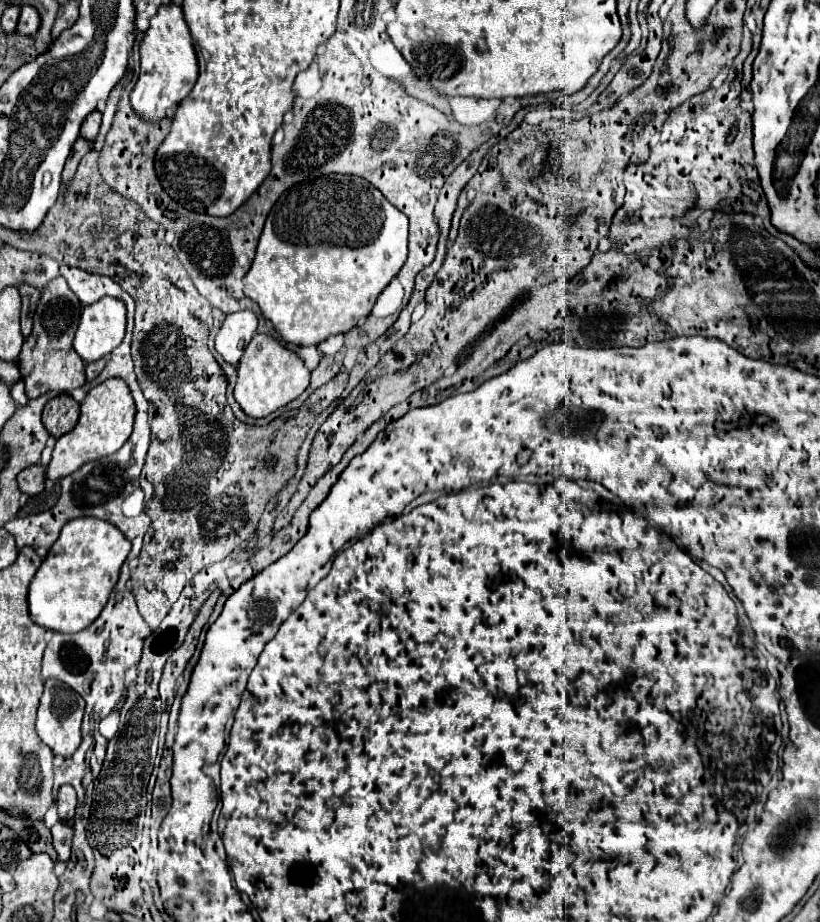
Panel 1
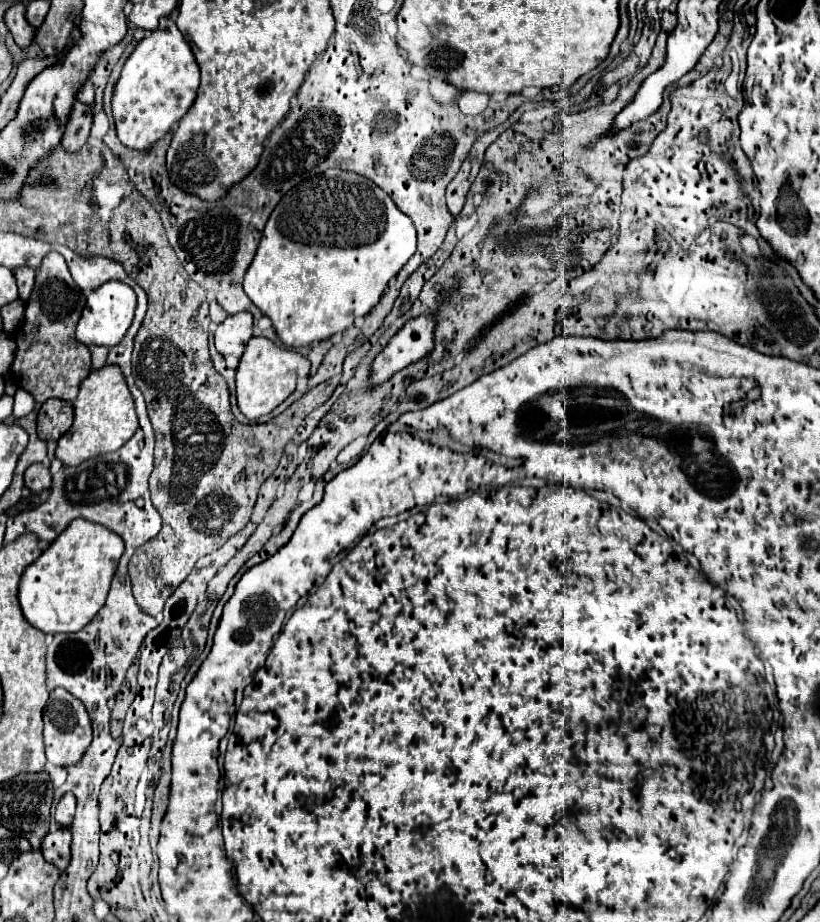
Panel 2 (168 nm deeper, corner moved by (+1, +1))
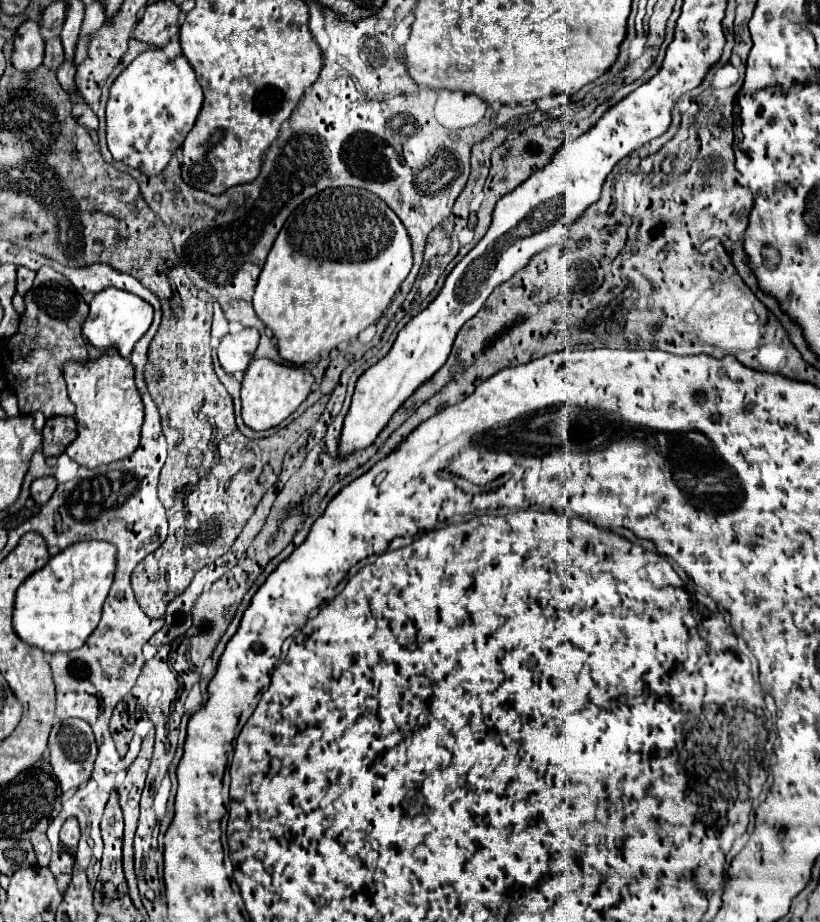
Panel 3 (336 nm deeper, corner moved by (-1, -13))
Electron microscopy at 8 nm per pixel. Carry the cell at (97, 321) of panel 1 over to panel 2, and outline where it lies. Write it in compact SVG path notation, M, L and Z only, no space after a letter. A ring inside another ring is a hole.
M107 282L101 288L93 290L87 296L87 304L83 308L83 314L77 324L77 340L85 346L115 346L125 336L127 328L131 326L133 312L135 312L135 292L125 286L123 282Z

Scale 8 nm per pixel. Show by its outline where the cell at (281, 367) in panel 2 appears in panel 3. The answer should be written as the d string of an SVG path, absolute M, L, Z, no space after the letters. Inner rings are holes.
M261 358L253 360L245 372L241 400L243 400L243 420L251 430L269 430L279 426L287 416L291 416L301 402L311 394L313 376L299 366L285 366L273 360Z

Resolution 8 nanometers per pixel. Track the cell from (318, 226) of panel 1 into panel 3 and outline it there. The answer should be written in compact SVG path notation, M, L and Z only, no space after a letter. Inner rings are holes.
M327 188L315 196L311 196L309 200L305 200L285 222L285 226L281 228L269 256L267 256L267 262L261 270L261 276L259 276L259 282L257 282L257 288L255 288L255 294L253 294L253 308L257 312L257 316L263 320L263 324L267 328L273 330L273 336L277 338L277 346L279 346L279 356L291 364L305 364L305 362L311 362L311 360L317 360L317 358L323 358L327 356L333 348L337 348L337 344L341 342L347 342L351 338L357 338L359 332L363 332L367 326L375 324L383 310L391 304L395 292L399 290L401 282L407 278L409 270L411 270L411 264L413 264L413 258L411 258L411 240L409 240L409 234L405 230L405 226L401 224L401 220L397 218L397 214L375 194L371 194L369 190L361 190L361 188Z

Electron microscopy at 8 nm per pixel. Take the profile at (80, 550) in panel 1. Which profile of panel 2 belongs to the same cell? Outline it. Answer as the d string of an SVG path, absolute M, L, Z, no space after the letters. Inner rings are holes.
M85 518L71 522L21 576L19 602L27 622L45 634L81 630L103 608L123 550L123 540L105 526Z

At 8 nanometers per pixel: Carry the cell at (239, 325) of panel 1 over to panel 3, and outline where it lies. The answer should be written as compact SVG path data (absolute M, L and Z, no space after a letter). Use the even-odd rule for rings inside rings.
M245 328L239 334L227 334L219 344L219 362L225 372L235 374L247 370L259 344L259 332Z

